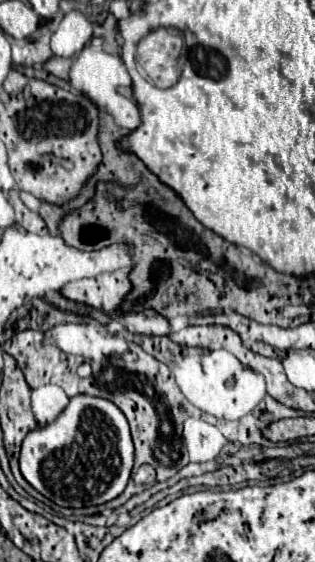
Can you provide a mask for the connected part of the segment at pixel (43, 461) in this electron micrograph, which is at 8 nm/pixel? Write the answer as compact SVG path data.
M76 395L52 425L28 433L22 441L20 471L44 497L60 507L102 505L118 497L134 465L134 443L124 413L108 399Z

